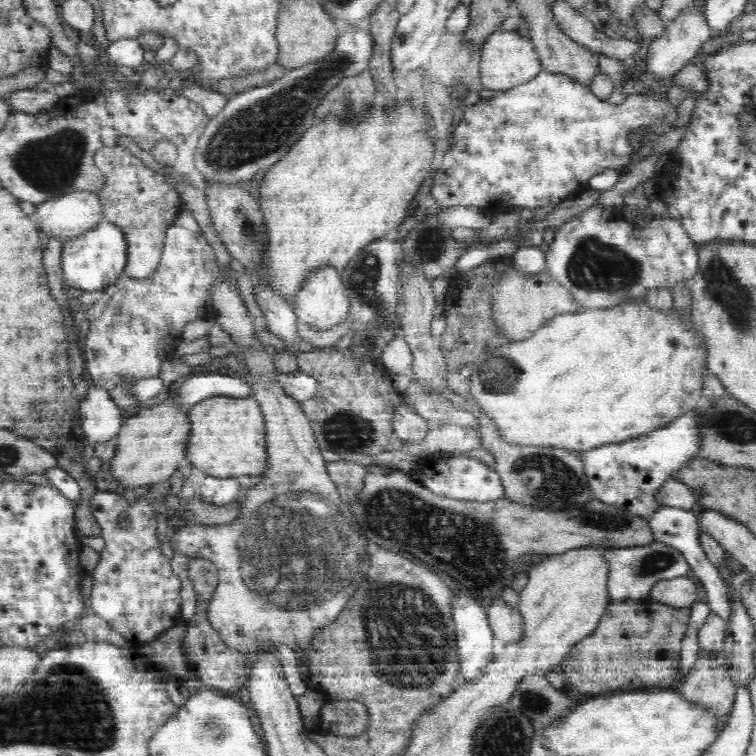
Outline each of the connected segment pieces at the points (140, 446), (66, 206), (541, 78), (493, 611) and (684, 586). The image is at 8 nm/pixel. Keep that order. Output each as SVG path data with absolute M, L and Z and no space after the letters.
M170 402L156 404L148 410L140 409L136 416L127 417L119 433L117 434L117 447L115 455L111 459L111 477L120 485L125 486L125 490L136 490L136 486L146 486L146 484L160 484L178 470L178 464L185 458L186 445L189 444L189 436L192 433L192 421L190 421L190 407L184 410L176 410Z
M77 191L36 205L32 218L40 231L65 243L93 229L102 215L96 192Z
M542 70L529 82L506 91L498 91L495 96L491 98L481 98L473 106L466 107L464 110L464 118L462 118L460 124L454 129L453 140L435 170L430 196L435 204L438 204L441 208L449 209L456 205L476 206L486 216L491 218L504 213L508 208L526 207L533 210L535 208L542 208L542 206L546 206L547 204L558 204L564 199L571 198L572 192L576 192L576 190L580 192L580 188L582 188L584 184L589 185L588 180L590 180L590 176L594 176L596 172L602 172L602 170L608 170L608 168L624 167L631 162L631 148L627 136L632 129L638 127L652 127L659 130L670 129L675 124L676 120L678 120L677 108L674 108L674 106L670 104L668 98L650 97L647 92L648 90L645 90L643 93L627 95L622 104L614 106L614 104L608 104L608 102L598 100L598 98L586 88L586 84L582 84L579 80L575 80L575 78L571 78L571 76L566 76L566 74L559 74L559 72Z
M501 596L491 600L487 616L493 636L500 638L502 642L517 641L521 637L522 615L518 608L506 605Z
M682 575L681 577L658 582L650 590L649 599L664 603L666 606L684 608L690 607L690 604L694 604L700 596L696 584L690 578L686 578L686 575Z

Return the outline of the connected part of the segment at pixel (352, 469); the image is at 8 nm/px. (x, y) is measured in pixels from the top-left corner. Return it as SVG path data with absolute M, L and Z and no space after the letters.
M353 461L326 462L326 472L338 486L338 494L344 501L355 501L362 490L366 467Z

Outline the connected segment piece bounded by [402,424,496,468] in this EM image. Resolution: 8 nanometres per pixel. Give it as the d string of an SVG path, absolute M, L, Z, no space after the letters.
M457 424L431 425L420 444L402 442L409 446L411 454L420 456L433 452L458 452L479 458L490 468L496 468L493 454L481 448L481 438L476 429L466 429Z

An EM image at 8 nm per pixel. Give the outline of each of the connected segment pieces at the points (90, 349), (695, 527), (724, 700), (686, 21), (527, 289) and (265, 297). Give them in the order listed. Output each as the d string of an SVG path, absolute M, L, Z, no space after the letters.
M182 209L174 222L167 228L165 234L165 245L161 261L154 274L139 280L130 278L122 273L110 286L103 290L79 290L67 287L67 296L74 298L78 306L86 312L88 326L90 329L84 340L85 368L87 378L92 382L101 381L110 390L114 389L114 398L118 401L120 408L132 408L136 403L124 384L126 382L141 381L150 377L158 377L160 366L165 357L171 357L168 350L168 336L180 339L183 328L189 322L204 320L214 317L213 304L210 300L211 284L221 275L220 268L216 262L215 252L206 240L203 232L199 229L196 219L191 212Z
M662 505L649 518L650 528L652 528L654 539L657 542L673 546L680 550L691 567L690 572L702 582L703 597L710 607L711 611L716 612L725 620L730 622L732 616L731 598L729 598L729 588L725 586L718 570L710 563L706 557L705 548L701 546L700 526L698 519L698 510L684 510L682 507Z
M699 650L698 660L694 662L692 670L676 681L676 688L680 689L684 697L688 698L690 702L702 703L702 705L708 706L708 709L716 711L722 723L728 721L735 702L737 686L730 678L730 674L721 667L719 659L715 658L712 651Z
M702 8L686 16L678 14L674 19L665 21L663 31L652 39L644 69L650 73L656 83L670 82L676 73L697 60L702 51L702 45L713 37L714 31L706 22Z
M512 256L510 262L507 264L512 265L512 269L506 271L494 285L492 289L492 308L491 317L494 320L494 325L498 327L498 331L504 338L512 341L521 341L528 338L533 332L541 329L552 318L557 317L558 314L564 314L571 311L578 311L581 306L577 303L576 298L573 297L573 293L570 290L566 290L560 282L556 282L545 270L536 274L527 273L520 270L515 270Z
M254 283L253 288L255 300L267 320L268 331L286 344L297 342L300 339L297 333L298 320L290 301L265 286Z

